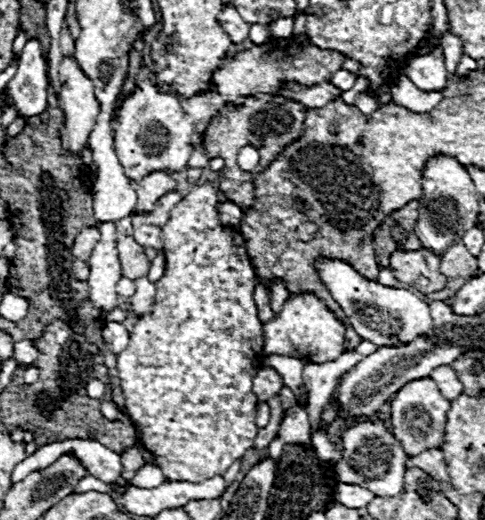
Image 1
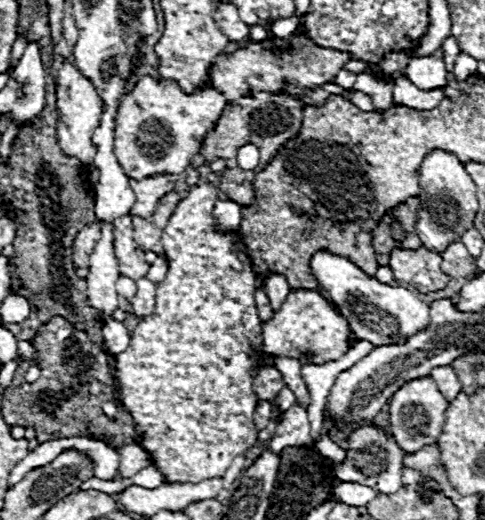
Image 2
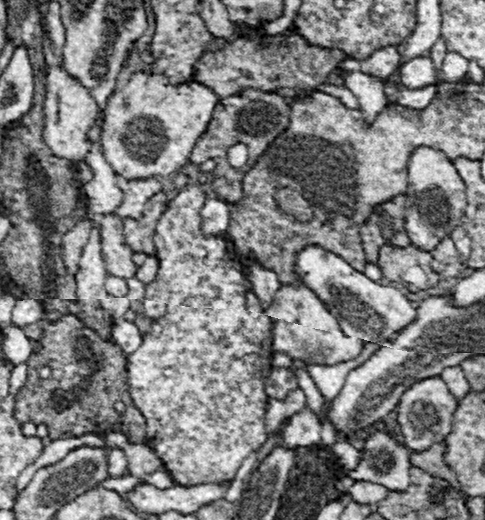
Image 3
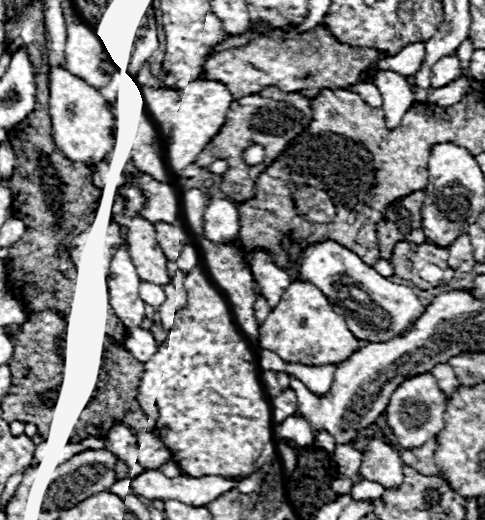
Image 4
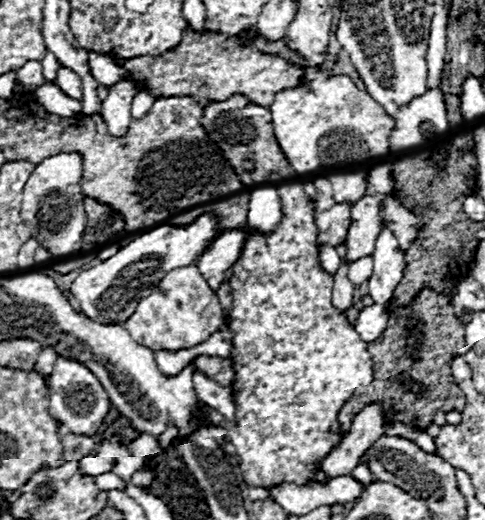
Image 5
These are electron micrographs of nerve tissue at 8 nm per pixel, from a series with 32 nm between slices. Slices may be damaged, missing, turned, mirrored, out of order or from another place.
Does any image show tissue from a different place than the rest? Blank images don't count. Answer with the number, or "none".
none

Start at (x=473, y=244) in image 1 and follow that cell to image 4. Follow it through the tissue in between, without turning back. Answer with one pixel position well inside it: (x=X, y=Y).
(x=478, y=240)

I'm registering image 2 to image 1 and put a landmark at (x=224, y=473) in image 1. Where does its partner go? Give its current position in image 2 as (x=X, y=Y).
(x=224, y=473)

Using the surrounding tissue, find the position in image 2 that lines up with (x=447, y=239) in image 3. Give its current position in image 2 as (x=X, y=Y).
(x=458, y=239)

